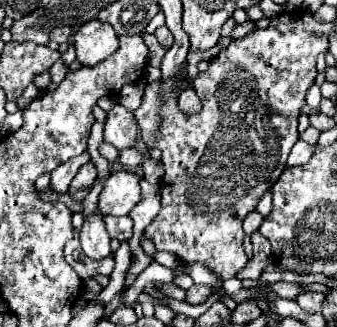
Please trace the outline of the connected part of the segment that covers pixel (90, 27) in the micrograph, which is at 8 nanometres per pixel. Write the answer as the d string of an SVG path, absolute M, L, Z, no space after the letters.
M98 18L86 22L74 34L76 60L84 66L96 66L104 58L108 58L108 54L112 54L116 46L118 46L116 32L112 30L112 26L102 24Z

